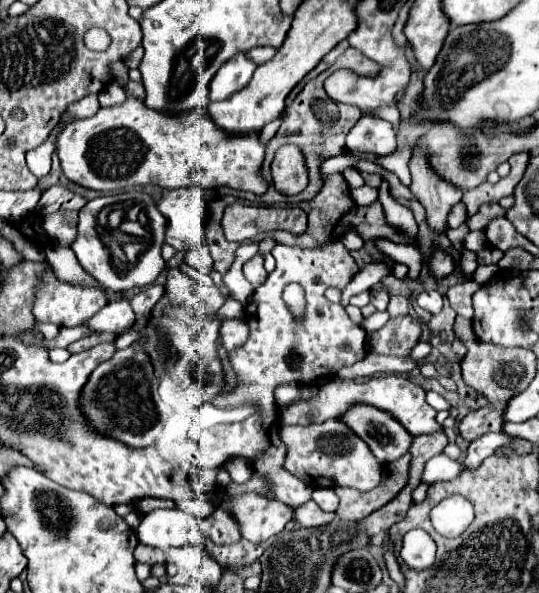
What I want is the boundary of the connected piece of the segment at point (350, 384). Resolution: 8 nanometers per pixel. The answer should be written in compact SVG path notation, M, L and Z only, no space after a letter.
M379 376L379 378L371 378L367 382L333 378L327 386L321 386L319 392L309 400L301 400L301 402L295 402L293 406L289 406L287 412L281 414L281 424L307 426L313 422L322 423L329 418L343 414L351 404L357 404L357 402L373 404L381 410L391 412L411 434L429 434L429 432L441 430L441 426L435 420L437 410L425 402L425 390L401 376Z

